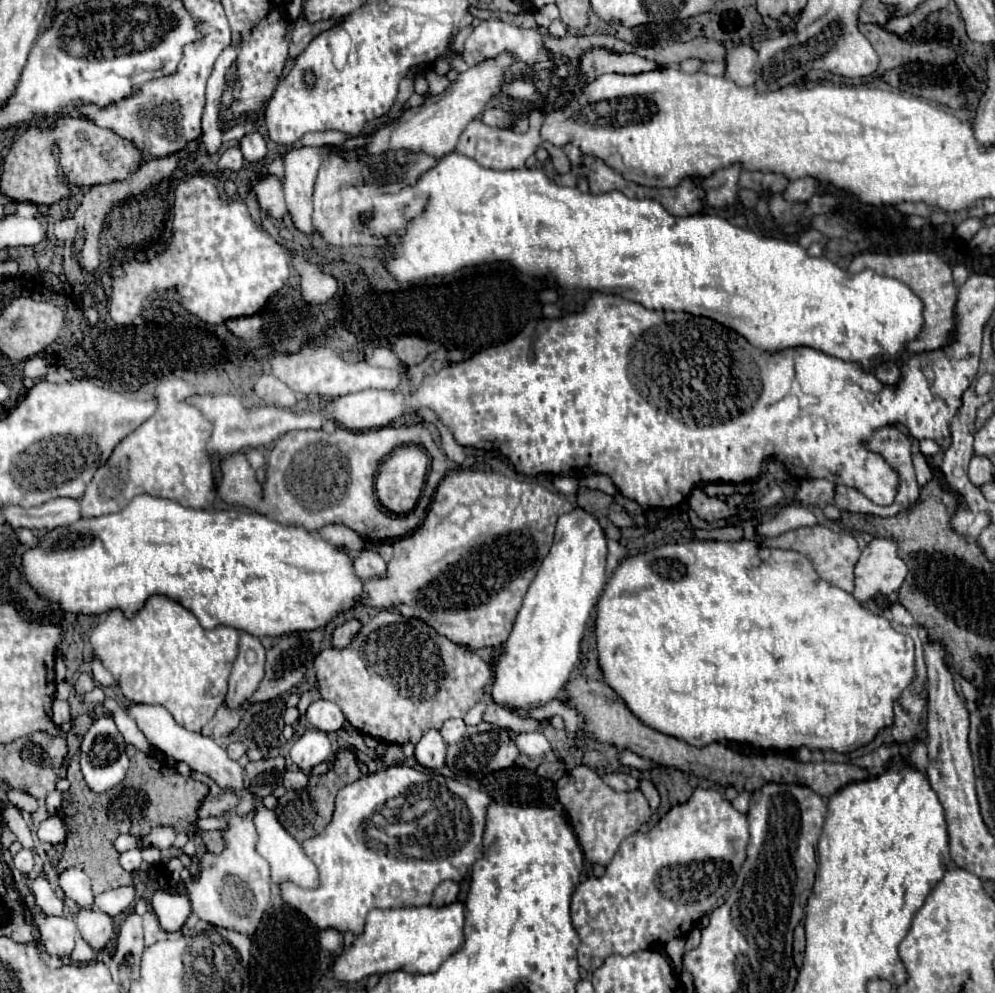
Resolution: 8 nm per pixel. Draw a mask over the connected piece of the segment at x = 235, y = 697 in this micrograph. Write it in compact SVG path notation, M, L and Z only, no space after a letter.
M241 632L239 656L233 664L233 672L229 678L229 692L225 698L225 706L235 710L241 708L251 696L259 690L259 684L265 674L265 648L259 638Z

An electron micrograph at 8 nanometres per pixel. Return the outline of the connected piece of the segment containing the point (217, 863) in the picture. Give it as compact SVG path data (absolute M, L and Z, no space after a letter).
M229 812L223 818L229 822L229 828L223 832L227 848L219 856L207 852L201 858L199 876L187 888L187 896L191 900L193 912L201 920L217 928L227 928L251 936L259 926L261 916L269 904L269 894L271 894L269 862L255 852L257 834L251 816L239 818L233 812Z

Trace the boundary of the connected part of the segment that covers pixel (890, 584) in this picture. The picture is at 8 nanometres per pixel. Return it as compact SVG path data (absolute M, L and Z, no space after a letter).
M875 538L863 550L855 566L855 590L853 596L865 604L875 594L889 596L899 592L907 578L907 564L899 556L897 540Z

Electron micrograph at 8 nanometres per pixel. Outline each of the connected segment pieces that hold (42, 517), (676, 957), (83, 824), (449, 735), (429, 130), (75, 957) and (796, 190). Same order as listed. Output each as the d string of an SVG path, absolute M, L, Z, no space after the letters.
M53 498L35 508L7 506L3 508L5 520L13 528L29 528L29 530L55 530L59 526L75 524L81 514L81 506L73 498Z
M681 938L671 940L671 942L667 942L667 944L665 944L665 950L667 950L667 954L671 956L671 960L673 960L673 964L675 964L675 966L679 966L679 964L681 964L683 946L685 946L685 940L681 940Z
M131 744L127 746L127 754L131 758L131 770L127 772L121 786L115 786L121 790L109 790L107 794L95 794L85 786L79 770L79 754L69 760L67 780L71 782L69 790L73 794L73 802L71 806L65 804L59 810L59 816L67 826L65 852L57 864L59 874L63 874L67 868L81 868L91 878L99 878L109 886L115 886L123 874L119 866L119 852L113 846L119 834L143 838L155 826L171 826L177 832L187 834L199 832L195 828L195 822L199 818L197 812L209 794L209 786L191 778L187 780L187 776L181 776L173 768L167 768L163 764L159 766L159 760L155 760L151 754L137 750Z
M457 718L457 720L447 720L447 722L443 724L443 728L441 728L441 736L443 736L443 740L445 740L447 744L459 742L459 738L463 736L463 732L465 732L465 722L463 722L461 718Z
M501 54L495 60L481 62L473 68L469 68L467 72L459 74L459 78L455 82L451 82L443 94L427 98L417 108L407 108L405 114L397 122L381 128L377 132L377 136L367 144L367 150L373 154L381 154L383 150L389 150L389 148L393 148L393 150L407 148L407 150L415 150L415 152L427 152L437 158L451 154L455 150L457 140L459 140L461 132L465 130L465 126L473 118L477 118L485 110L485 106L495 98L497 90L501 88L501 78L505 74L505 68L511 66L511 62L515 62L515 58L511 54Z
M77 936L77 946L75 946L75 950L71 952L71 960L73 960L73 962L93 962L95 958L97 958L95 950L93 950L81 936Z
M805 176L805 178L789 182L789 186L785 188L783 196L789 202L807 202L815 194L815 186L817 186L817 180L811 178L811 176Z

